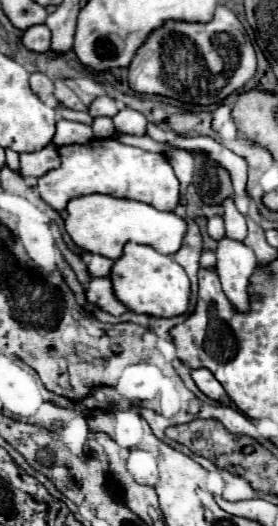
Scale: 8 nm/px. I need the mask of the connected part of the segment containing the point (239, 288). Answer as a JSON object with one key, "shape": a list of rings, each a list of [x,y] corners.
{"shape":[[[223,238],[219,240],[215,256],[217,256],[215,272],[221,280],[221,288],[227,300],[233,304],[237,312],[247,312],[249,310],[247,286],[257,266],[253,250],[247,248],[243,242]]]}

